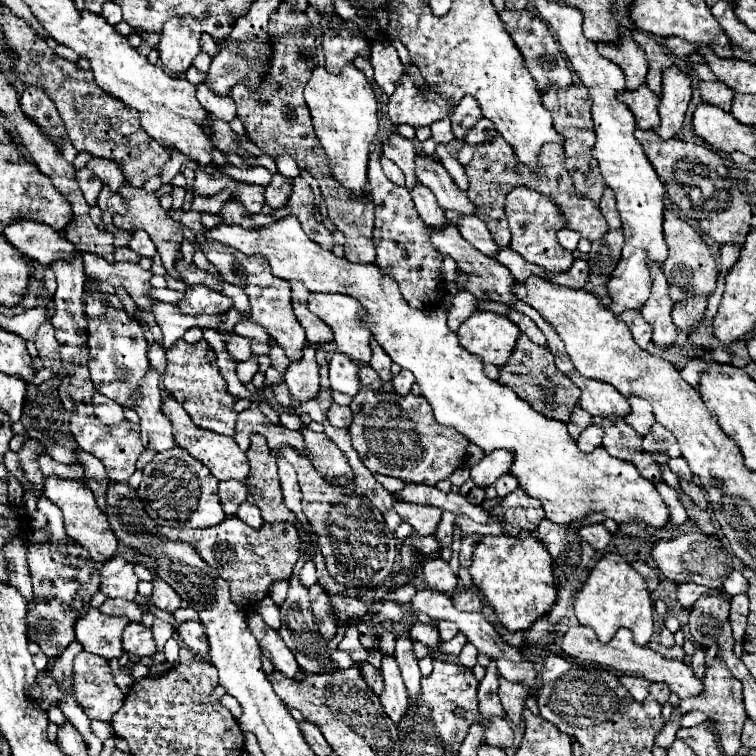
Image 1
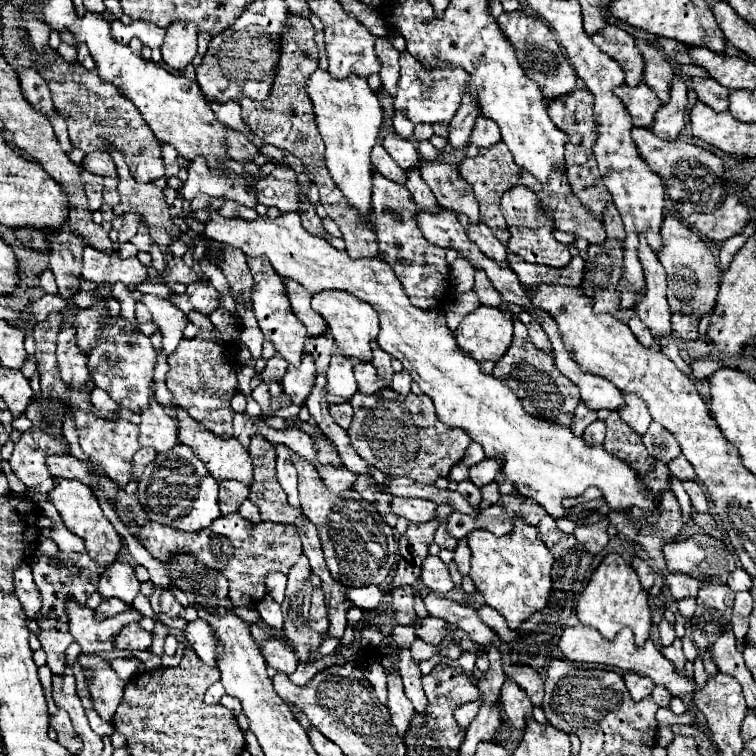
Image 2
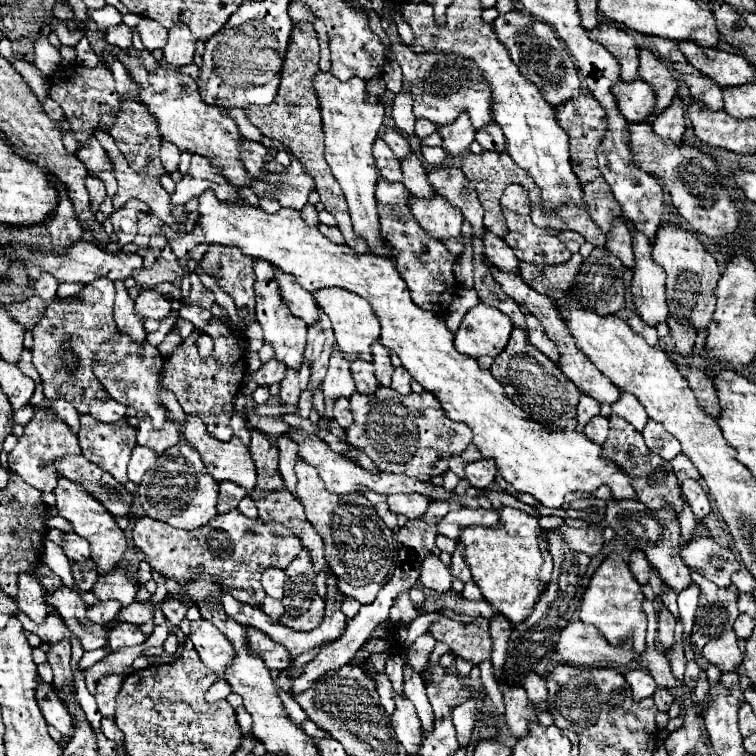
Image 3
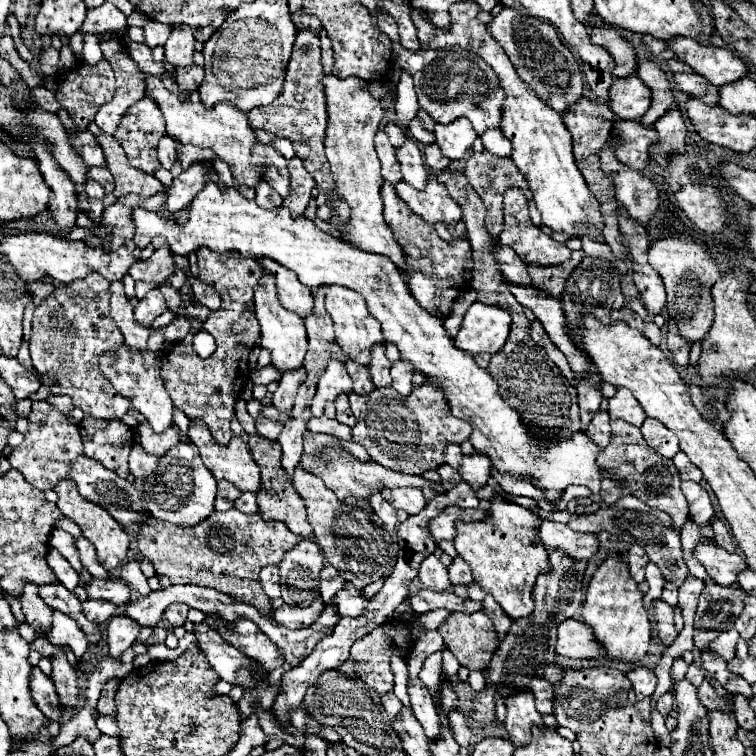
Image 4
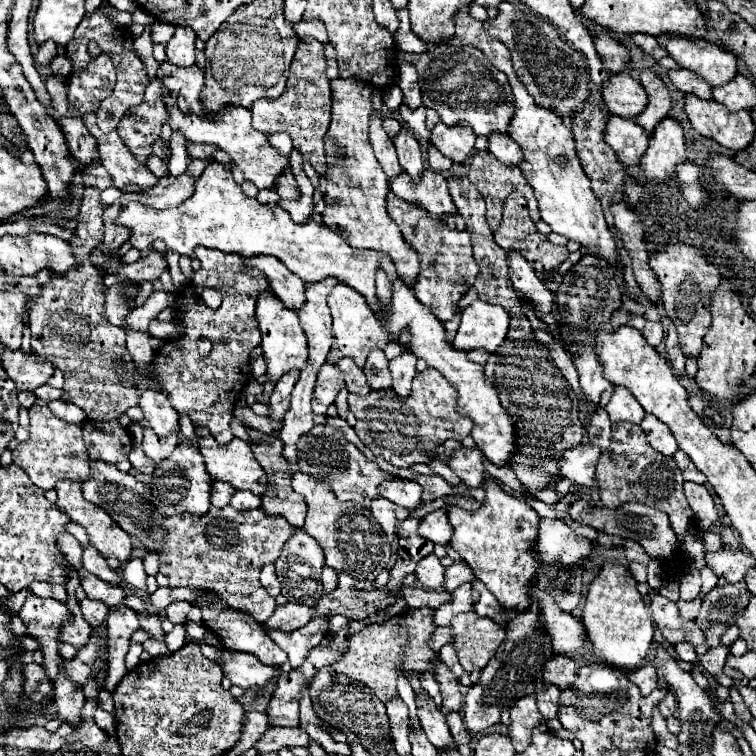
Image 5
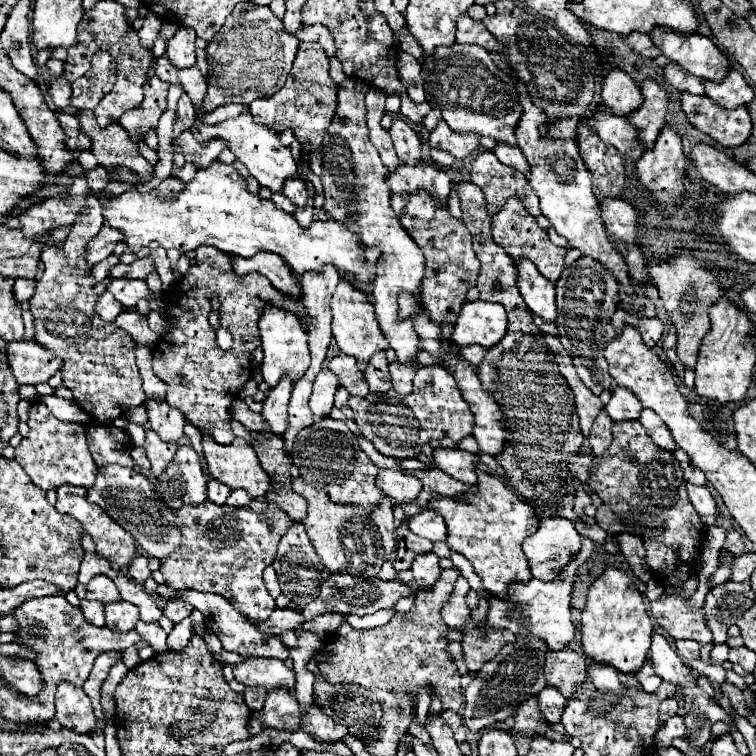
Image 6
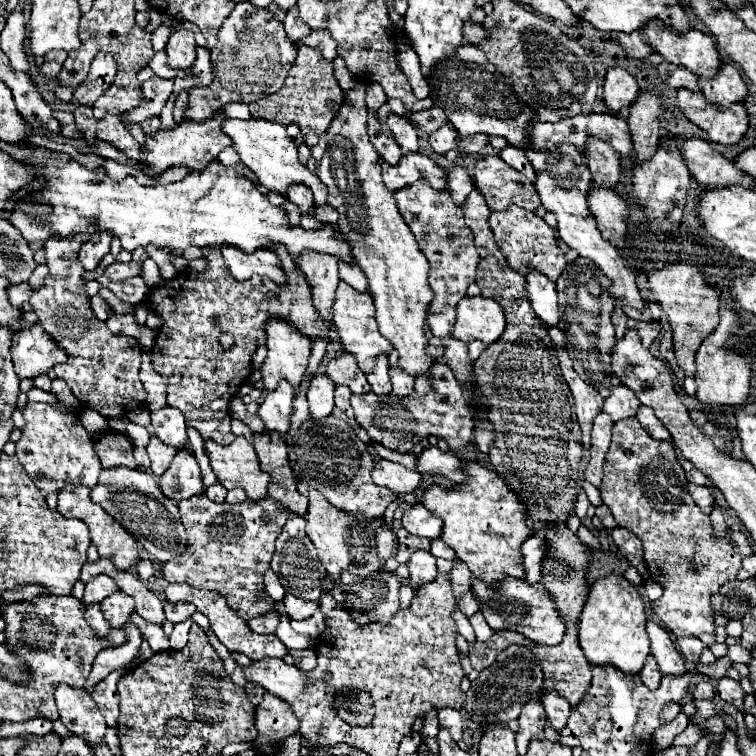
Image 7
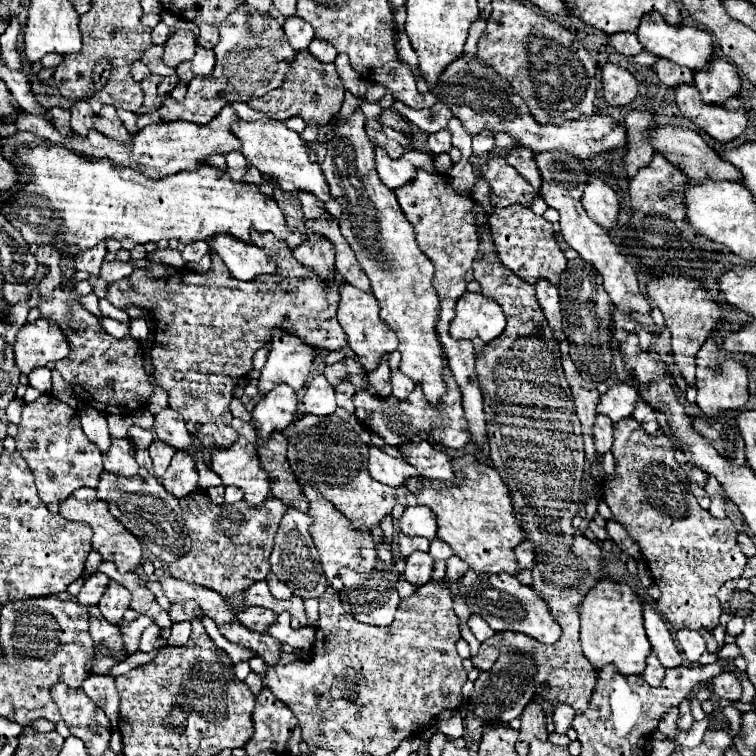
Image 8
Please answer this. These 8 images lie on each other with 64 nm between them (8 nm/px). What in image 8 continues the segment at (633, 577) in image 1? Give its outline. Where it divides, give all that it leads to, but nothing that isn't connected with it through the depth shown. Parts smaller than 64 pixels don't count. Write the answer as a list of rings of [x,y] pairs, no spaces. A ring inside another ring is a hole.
[[[600,580],[580,602],[580,644],[582,644],[582,652],[584,656],[590,660],[590,664],[600,670],[608,664],[616,666],[618,672],[622,674],[642,674],[646,668],[646,658],[650,654],[650,642],[646,638],[644,632],[644,624],[642,624],[642,604],[638,594],[624,582],[616,582],[616,580]]]

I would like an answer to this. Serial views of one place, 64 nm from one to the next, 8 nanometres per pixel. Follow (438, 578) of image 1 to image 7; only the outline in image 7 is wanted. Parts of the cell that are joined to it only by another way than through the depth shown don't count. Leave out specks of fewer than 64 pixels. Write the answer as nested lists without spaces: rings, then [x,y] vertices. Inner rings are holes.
[[[414,552],[408,560],[408,570],[410,570],[410,578],[408,578],[408,584],[412,588],[418,588],[426,582],[432,582],[438,572],[436,572],[436,558],[430,554],[430,552]]]

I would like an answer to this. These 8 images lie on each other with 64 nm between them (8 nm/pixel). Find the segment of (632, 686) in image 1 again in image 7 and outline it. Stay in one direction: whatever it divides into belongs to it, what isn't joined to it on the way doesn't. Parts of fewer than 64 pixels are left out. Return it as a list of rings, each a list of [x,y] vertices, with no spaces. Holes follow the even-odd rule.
[[[652,654],[646,658],[646,664],[644,664],[642,672],[640,672],[640,678],[642,678],[642,682],[644,682],[650,690],[656,690],[656,688],[660,686],[662,674],[660,674],[660,670],[656,668],[656,660],[654,660]]]

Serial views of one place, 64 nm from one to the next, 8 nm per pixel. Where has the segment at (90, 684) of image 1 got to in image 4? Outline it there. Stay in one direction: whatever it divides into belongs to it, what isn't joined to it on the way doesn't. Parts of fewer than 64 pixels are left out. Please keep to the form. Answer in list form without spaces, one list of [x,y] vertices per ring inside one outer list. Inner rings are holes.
[[[108,680],[106,686],[102,688],[102,696],[98,700],[98,712],[100,714],[114,714],[114,694],[116,694],[116,688],[118,688],[118,682],[120,680]]]

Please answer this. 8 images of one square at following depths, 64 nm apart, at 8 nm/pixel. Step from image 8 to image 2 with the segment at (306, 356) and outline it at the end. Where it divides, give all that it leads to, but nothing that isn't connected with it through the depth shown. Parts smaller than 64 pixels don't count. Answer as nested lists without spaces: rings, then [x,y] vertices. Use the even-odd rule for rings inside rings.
[[[280,280],[280,286],[254,286],[252,288],[252,306],[254,306],[254,316],[264,332],[264,336],[274,344],[276,352],[292,366],[300,366],[300,360],[302,360],[302,352],[304,352],[304,340],[306,340],[306,328],[304,324],[300,324],[300,320],[296,320],[292,308],[290,308],[290,302],[286,302],[286,290],[282,286],[282,280]]]

